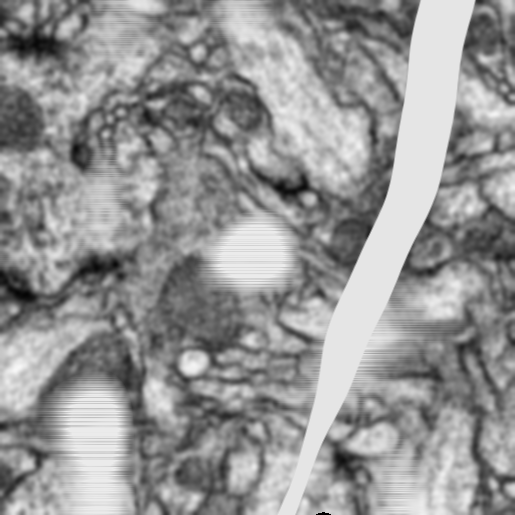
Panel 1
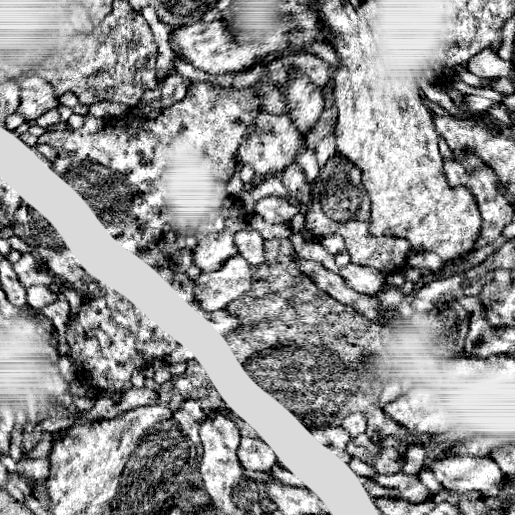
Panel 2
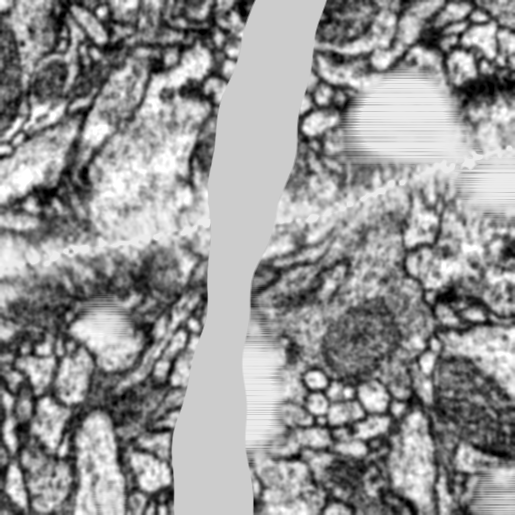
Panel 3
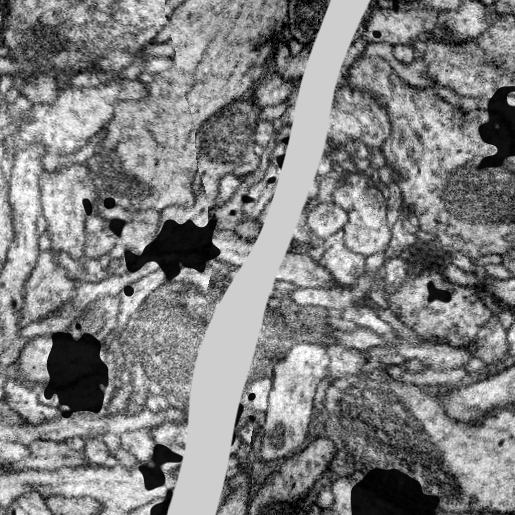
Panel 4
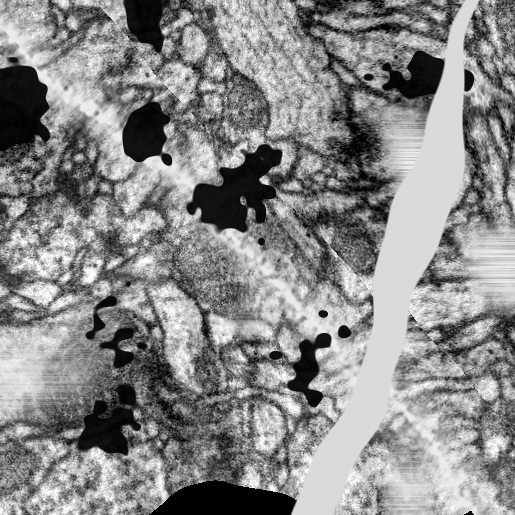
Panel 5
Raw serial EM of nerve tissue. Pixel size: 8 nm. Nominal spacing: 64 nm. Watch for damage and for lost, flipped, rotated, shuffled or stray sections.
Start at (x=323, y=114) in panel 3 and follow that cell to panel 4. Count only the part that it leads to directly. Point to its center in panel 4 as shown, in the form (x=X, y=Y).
(x=361, y=116)

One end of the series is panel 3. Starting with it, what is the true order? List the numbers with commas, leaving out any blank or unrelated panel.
3, 1, 2, 5, 4

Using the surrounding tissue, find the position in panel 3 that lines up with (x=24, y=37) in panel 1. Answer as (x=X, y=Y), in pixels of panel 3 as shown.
(x=507, y=70)

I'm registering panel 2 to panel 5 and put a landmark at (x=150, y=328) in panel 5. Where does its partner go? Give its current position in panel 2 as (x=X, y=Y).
(x=194, y=440)

